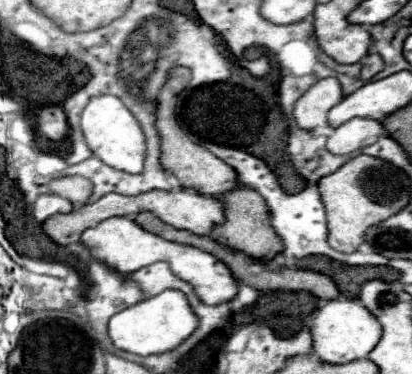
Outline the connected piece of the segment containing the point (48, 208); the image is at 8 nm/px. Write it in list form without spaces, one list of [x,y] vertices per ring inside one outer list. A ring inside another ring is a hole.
[[[41,194],[37,198],[37,202],[33,204],[33,218],[37,222],[45,222],[47,218],[51,218],[55,214],[67,214],[71,210],[73,210],[73,206],[65,198],[57,196],[57,194]]]

